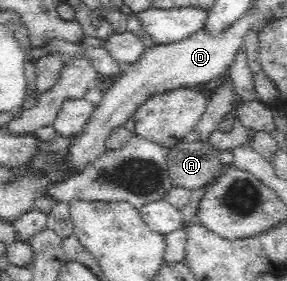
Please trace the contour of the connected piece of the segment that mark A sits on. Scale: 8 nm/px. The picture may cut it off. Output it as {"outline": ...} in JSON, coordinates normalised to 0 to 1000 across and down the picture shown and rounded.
{"outline":[[[645,495],[596,523],[582,548],[589,623],[613,662],[662,676],[714,665],[774,591],[760,562],[760,537],[721,505]]]}

